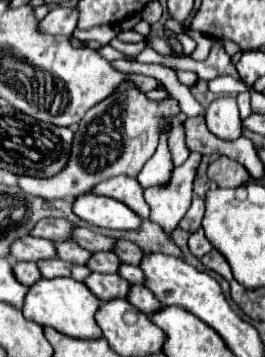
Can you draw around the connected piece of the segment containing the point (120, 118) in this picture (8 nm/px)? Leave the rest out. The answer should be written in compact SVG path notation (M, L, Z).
M120 85L116 93L106 97L100 105L90 109L74 133L70 161L62 173L54 177L20 177L22 191L38 195L42 199L74 199L86 191L92 191L94 185L116 177L128 175L136 177L142 165L154 155L158 145L158 127L162 119L176 115L180 111L178 101L173 97L157 102L148 99L134 85Z

